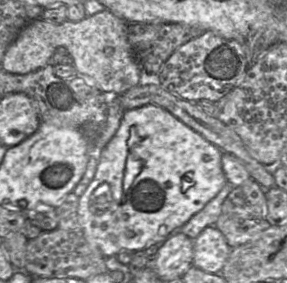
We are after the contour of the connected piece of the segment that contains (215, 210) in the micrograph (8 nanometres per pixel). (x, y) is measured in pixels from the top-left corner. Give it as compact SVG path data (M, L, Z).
M227 182L211 201L175 232L184 233L194 240L206 227L215 225L221 213L222 204L233 188L234 186Z

